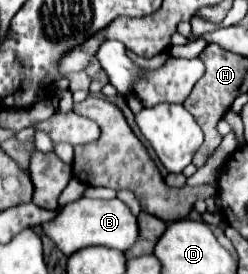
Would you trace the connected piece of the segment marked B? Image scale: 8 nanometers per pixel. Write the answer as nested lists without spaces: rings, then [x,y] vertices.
[[[79,198],[75,202],[69,202],[59,210],[55,220],[43,224],[43,230],[65,256],[71,256],[89,246],[105,246],[105,248],[115,248],[125,252],[139,238],[137,218],[131,214],[129,206],[119,198],[113,198],[113,200]]]

